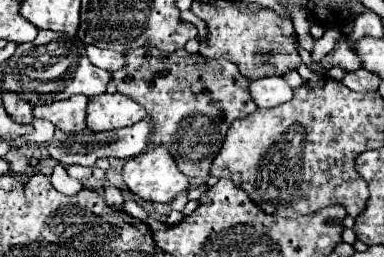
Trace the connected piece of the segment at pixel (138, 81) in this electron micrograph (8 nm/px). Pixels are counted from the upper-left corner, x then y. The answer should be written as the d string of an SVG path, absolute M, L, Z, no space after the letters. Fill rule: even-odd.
M156 47L126 51L126 63L112 73L116 91L134 99L146 109L154 131L146 151L164 145L174 157L178 169L188 177L208 177L212 159L218 155L226 131L238 115L250 115L256 105L248 95L248 79L244 79L226 59L204 59L184 49L164 55Z

